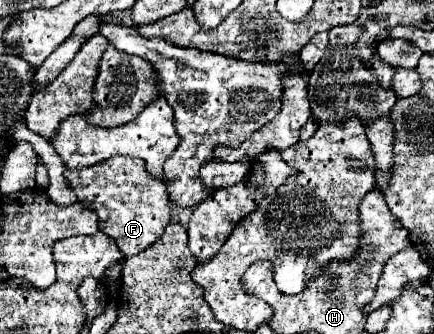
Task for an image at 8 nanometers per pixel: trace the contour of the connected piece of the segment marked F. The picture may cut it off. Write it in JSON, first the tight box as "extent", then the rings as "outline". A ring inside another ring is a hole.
{"extent":[64,156,172,256],"outline":[[[118,156],[98,162],[90,168],[66,170],[64,178],[76,192],[78,202],[98,214],[100,230],[110,236],[124,256],[134,256],[150,248],[172,220],[172,204],[162,178],[154,178],[142,160]]]}

